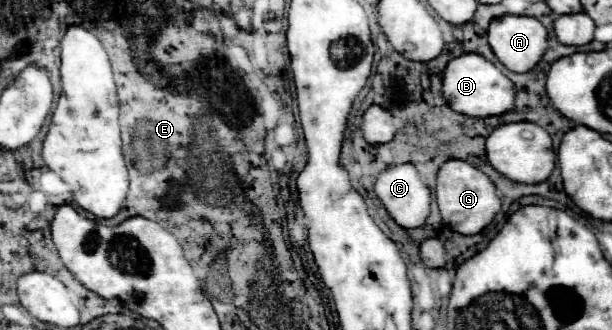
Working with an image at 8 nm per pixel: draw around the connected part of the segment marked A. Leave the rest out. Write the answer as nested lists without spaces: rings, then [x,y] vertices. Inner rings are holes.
[[[501,16],[489,24],[487,40],[499,62],[511,72],[529,72],[543,58],[547,50],[547,30],[531,16]]]

